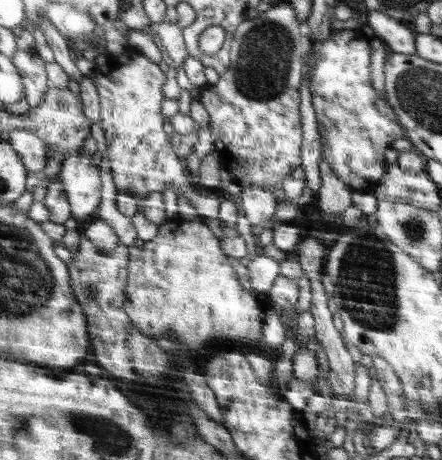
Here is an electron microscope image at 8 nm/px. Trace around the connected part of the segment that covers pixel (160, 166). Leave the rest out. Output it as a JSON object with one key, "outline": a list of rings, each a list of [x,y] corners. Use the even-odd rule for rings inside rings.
{"outline":[[[129,49],[128,53],[117,55],[114,62],[97,66],[89,77],[96,85],[99,96],[100,118],[102,122],[109,165],[114,184],[119,192],[134,195],[142,200],[148,192],[164,192],[168,187],[182,194],[197,210],[198,217],[218,219],[221,199],[214,194],[210,199],[203,196],[190,184],[186,168],[174,154],[168,136],[162,128],[164,120],[160,116],[162,106],[162,86],[166,82],[164,72],[158,64],[140,52]]]}

